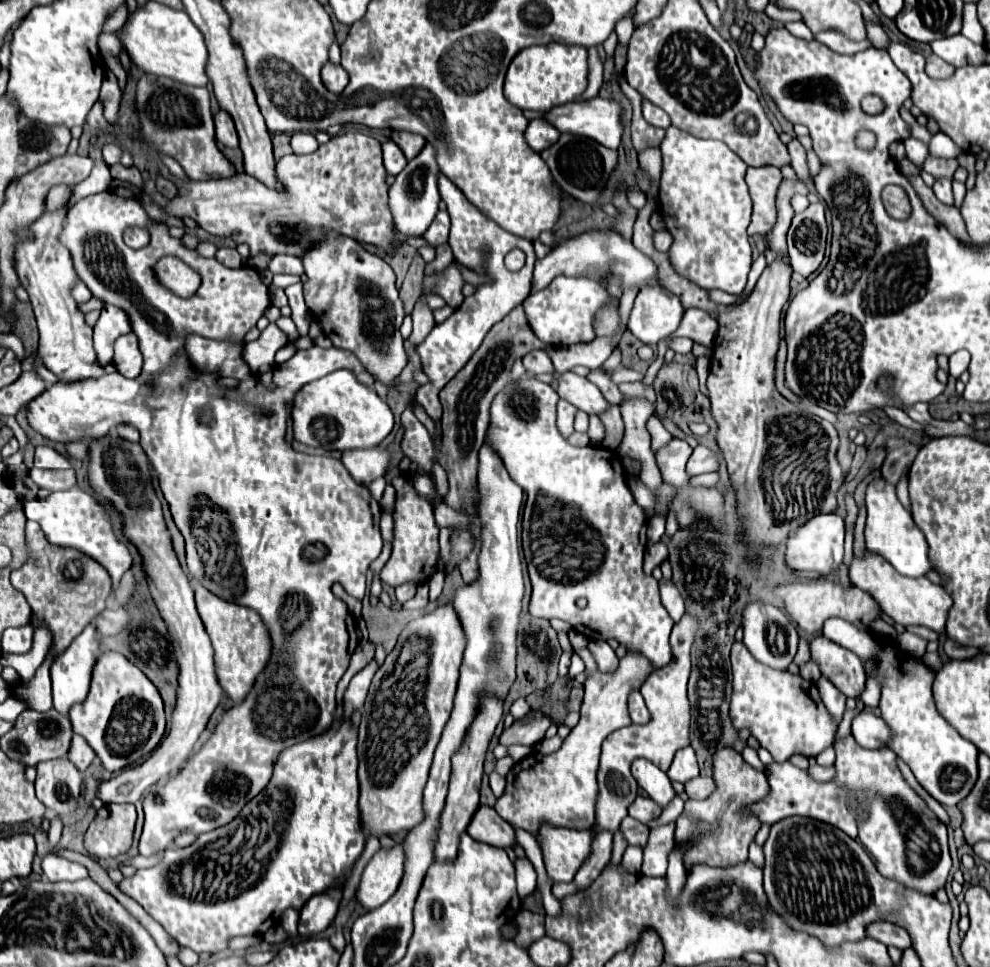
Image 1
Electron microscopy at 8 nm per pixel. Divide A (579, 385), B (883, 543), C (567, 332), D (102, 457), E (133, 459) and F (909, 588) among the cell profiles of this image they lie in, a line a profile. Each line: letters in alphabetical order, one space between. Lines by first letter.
A
B
C
D E
F

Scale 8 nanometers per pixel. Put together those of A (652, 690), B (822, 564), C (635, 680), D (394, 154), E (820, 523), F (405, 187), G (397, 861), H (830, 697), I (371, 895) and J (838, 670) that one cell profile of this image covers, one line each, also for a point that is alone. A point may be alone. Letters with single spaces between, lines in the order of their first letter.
A
B E
C
D
F
G I
H
J

